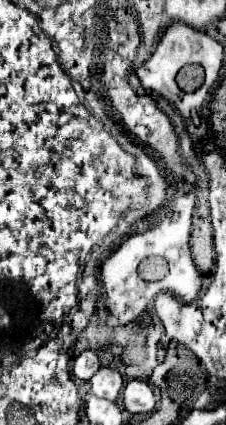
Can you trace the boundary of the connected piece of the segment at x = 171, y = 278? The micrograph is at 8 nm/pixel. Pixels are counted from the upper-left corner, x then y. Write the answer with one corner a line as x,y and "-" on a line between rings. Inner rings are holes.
182,210
180,214
174,216
166,216
158,226
154,226
152,230
144,232
144,234
134,234
130,236
126,242
122,242
122,246
110,254
110,258
106,258
106,262
102,264
102,286
108,298
108,310
112,316
118,318
120,326
136,320
150,302
154,302
158,292
170,292
172,296
176,296
178,300
182,300
184,304
192,302
198,292
200,292
200,274
192,262
190,256
190,226
192,226
192,210
-
146,256
160,256
162,260
166,260
168,264
168,272
164,274
162,280
154,280
154,282
146,282
138,276
138,264
146,258

